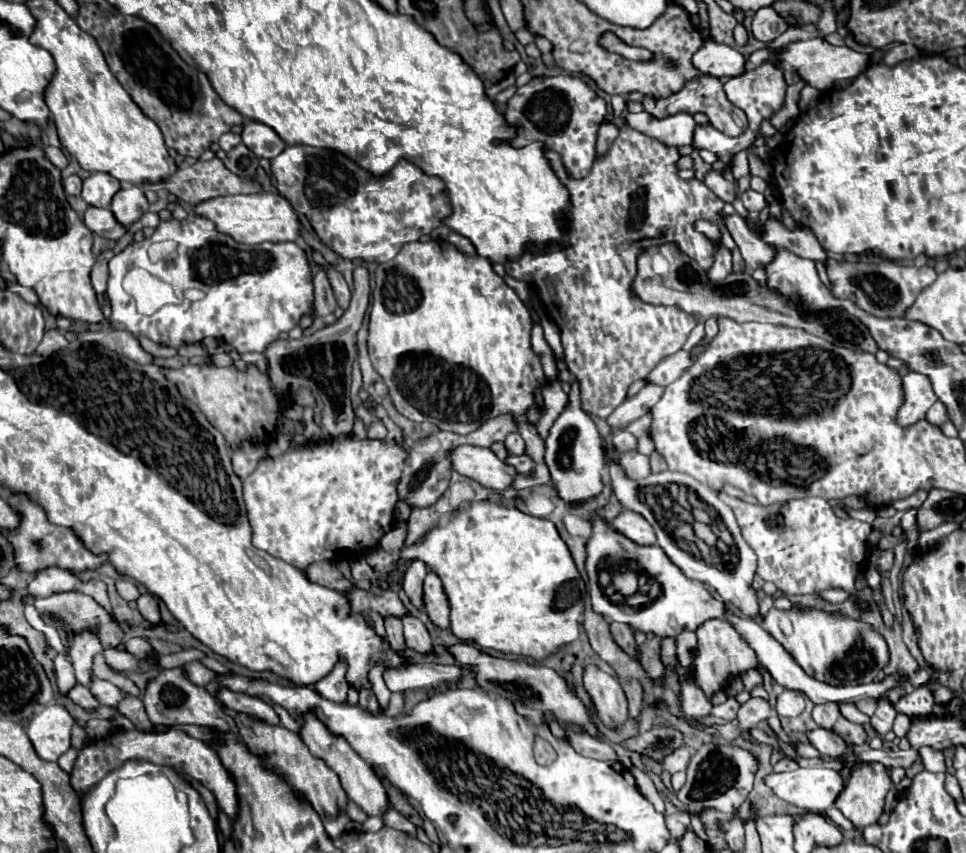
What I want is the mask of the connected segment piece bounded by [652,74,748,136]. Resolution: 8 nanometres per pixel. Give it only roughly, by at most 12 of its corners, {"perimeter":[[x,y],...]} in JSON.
{"perimeter":[[708,74],[658,98],[654,116],[704,112],[714,128],[740,136],[748,118]]}

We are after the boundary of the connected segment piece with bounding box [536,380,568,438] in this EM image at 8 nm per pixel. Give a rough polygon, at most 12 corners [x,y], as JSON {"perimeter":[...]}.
{"perimeter":[[558,380],[542,388],[544,414],[536,430],[546,438],[568,396]]}

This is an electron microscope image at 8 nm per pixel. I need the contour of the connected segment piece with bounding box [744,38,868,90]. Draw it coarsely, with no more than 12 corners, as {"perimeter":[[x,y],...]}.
{"perimeter":[[824,38],[760,48],[744,70],[764,62],[796,70],[816,90],[856,78],[868,56]]}

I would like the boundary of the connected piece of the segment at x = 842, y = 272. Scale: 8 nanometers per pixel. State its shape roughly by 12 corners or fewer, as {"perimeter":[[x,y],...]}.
{"perimeter":[[838,262],[834,298],[898,318],[936,280],[932,266]]}

